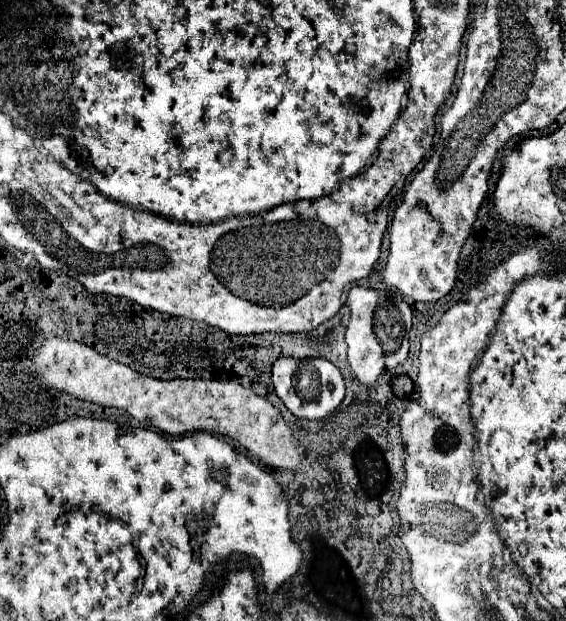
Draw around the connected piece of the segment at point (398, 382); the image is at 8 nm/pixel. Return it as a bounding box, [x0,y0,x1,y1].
[392,375,414,399]

